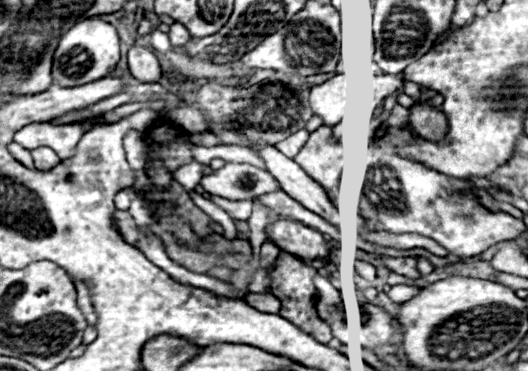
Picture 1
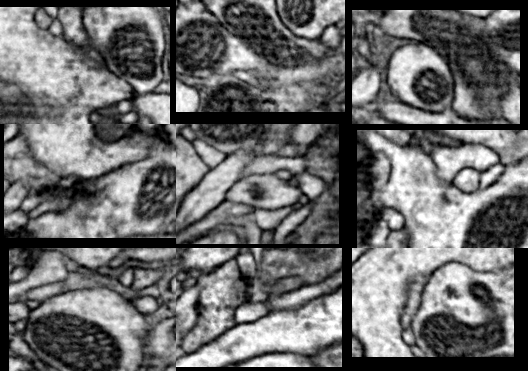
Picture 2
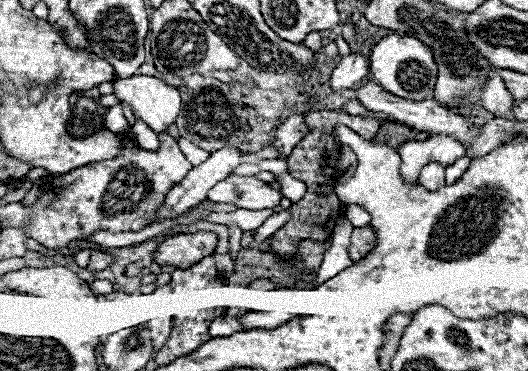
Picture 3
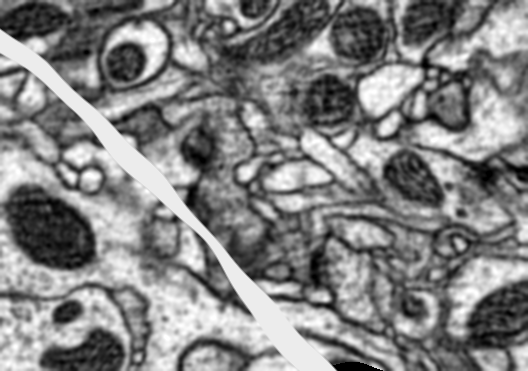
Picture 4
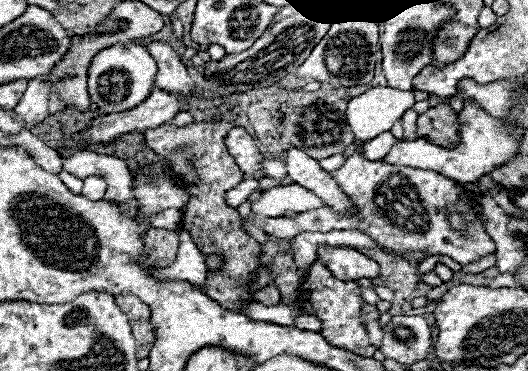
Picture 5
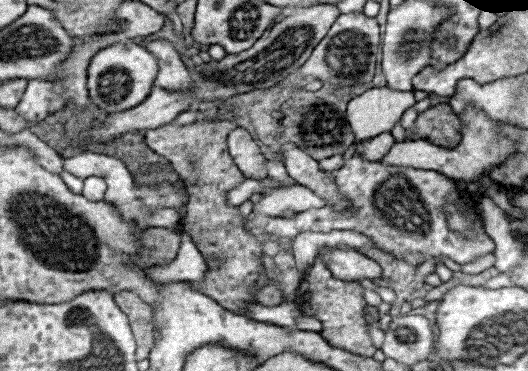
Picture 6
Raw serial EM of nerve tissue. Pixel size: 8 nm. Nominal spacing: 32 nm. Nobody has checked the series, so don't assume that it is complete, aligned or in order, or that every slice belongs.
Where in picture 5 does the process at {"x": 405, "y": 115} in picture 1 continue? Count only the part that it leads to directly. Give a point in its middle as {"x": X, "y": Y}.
{"x": 409, "y": 120}

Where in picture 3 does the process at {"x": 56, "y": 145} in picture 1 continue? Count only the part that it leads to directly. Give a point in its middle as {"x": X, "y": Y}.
{"x": 414, "y": 154}

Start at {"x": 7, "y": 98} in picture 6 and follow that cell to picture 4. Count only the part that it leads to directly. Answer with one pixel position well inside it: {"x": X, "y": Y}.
{"x": 5, "y": 86}

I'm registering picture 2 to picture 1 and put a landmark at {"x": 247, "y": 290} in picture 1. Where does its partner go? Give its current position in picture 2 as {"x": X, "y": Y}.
{"x": 267, "y": 299}

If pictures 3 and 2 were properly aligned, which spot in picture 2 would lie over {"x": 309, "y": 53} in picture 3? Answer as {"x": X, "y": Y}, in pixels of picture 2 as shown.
{"x": 326, "y": 46}

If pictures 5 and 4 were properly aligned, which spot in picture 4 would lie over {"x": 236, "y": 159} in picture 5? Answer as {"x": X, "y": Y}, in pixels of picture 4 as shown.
{"x": 250, "y": 133}

